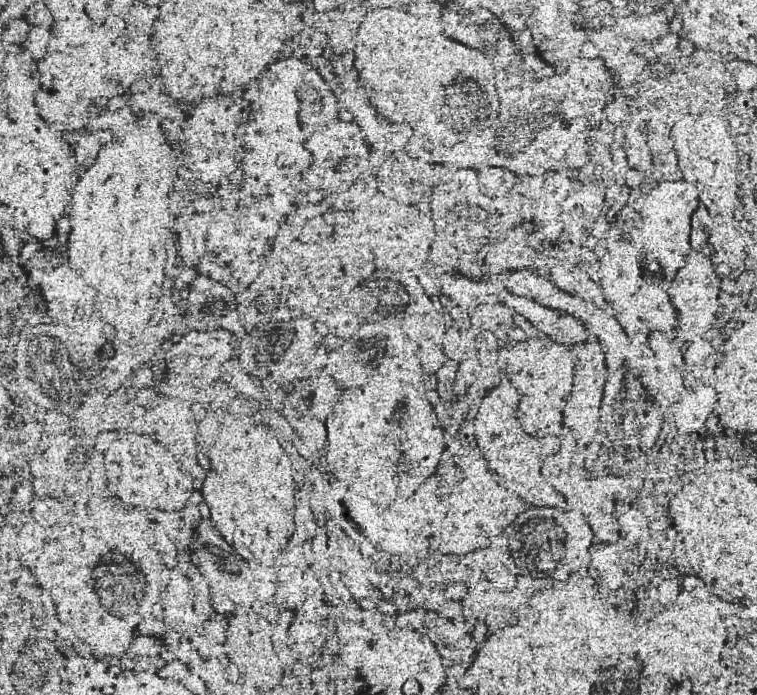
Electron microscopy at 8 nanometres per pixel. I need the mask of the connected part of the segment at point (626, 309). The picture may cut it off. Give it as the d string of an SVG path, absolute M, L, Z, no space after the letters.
M660 180L650 192L630 198L620 216L624 230L608 230L604 236L608 254L598 264L598 288L624 334L642 354L650 354L650 332L668 336L678 326L678 312L668 296L668 284L684 254L692 250L690 218L698 202L696 186L686 180Z

